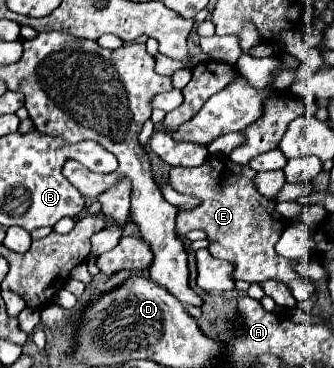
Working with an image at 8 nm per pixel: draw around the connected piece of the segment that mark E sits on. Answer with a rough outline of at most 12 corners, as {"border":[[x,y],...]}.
{"border":[[248,164],[170,168],[176,234],[204,230],[232,278],[284,282],[296,300],[316,292],[274,246],[274,218]]}

